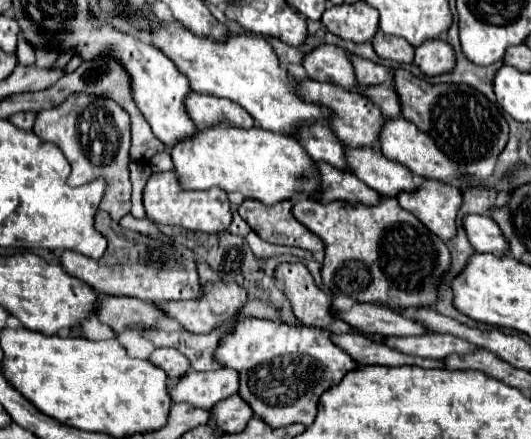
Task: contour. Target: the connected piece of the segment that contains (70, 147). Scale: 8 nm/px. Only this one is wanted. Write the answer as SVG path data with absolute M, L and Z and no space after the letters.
M72 95L64 105L56 109L40 111L34 123L34 133L48 143L54 143L62 149L66 159L72 165L68 183L80 187L90 183L92 177L104 177L106 191L98 205L100 211L106 211L114 221L120 221L130 211L130 179L128 179L128 151L130 151L130 119L120 105L104 97L92 95Z

